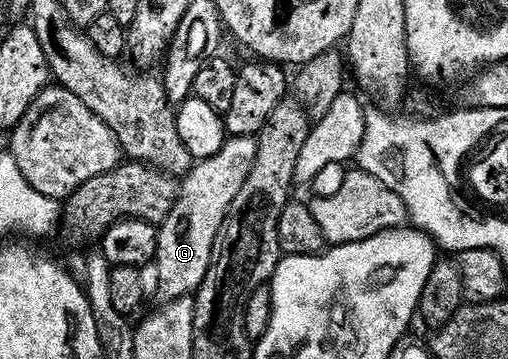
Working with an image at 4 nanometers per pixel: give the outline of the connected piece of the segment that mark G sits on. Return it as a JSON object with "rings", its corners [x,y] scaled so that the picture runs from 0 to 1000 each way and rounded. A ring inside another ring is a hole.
{"rings":[[[465,379],[447,387],[445,404],[425,429],[407,446],[392,446],[382,465],[374,471],[370,487],[356,504],[350,568],[339,585],[335,604],[327,610],[325,624],[317,627],[311,657],[311,760],[319,802],[343,802],[344,827],[374,825],[388,816],[406,780],[406,766],[415,735],[421,733],[425,694],[433,680],[433,660],[449,621],[449,604],[465,563],[465,540],[480,529],[496,474],[504,462],[510,393],[500,379]]]}

